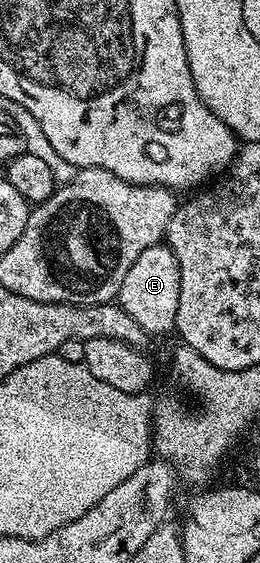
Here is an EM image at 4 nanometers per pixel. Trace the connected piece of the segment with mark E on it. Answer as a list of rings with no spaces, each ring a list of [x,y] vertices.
[[[157,244],[146,248],[138,260],[126,272],[126,280],[122,280],[118,304],[149,336],[156,334],[172,334],[176,328],[178,312],[178,260],[167,244]]]

